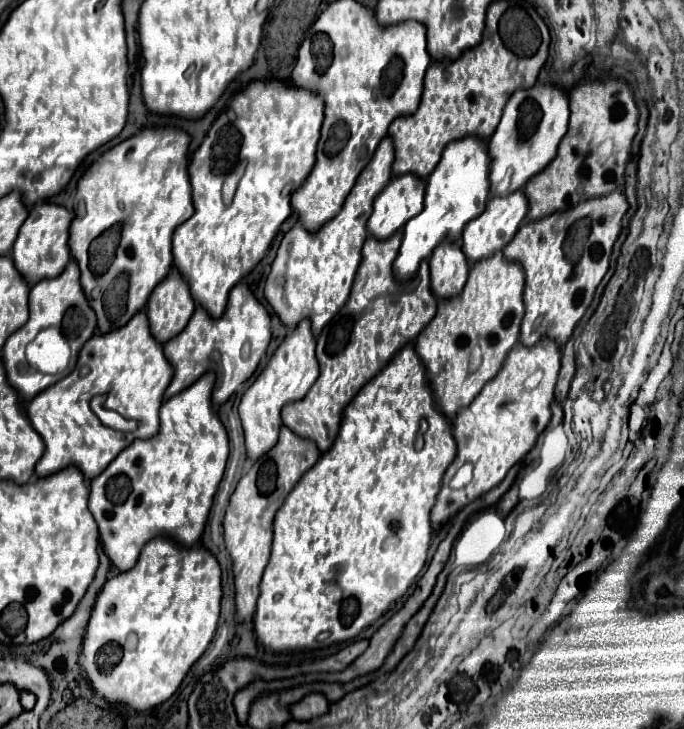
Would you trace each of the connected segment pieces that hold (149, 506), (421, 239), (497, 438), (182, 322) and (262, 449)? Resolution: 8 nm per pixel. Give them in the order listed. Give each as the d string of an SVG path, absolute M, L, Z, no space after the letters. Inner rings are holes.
M207 371L193 385L167 399L159 411L161 417L159 433L151 439L135 439L129 447L125 447L121 455L113 459L113 463L105 471L101 471L91 481L89 509L99 525L99 537L103 549L117 571L131 569L137 563L143 545L157 535L173 537L179 545L189 545L189 547L201 539L213 503L213 495L223 477L225 463L229 457L227 431L221 419L217 417L211 401L213 385L215 385L215 373Z
M463 137L445 147L439 165L427 177L423 211L403 227L401 249L393 265L395 277L399 281L413 277L419 269L421 259L427 259L439 241L443 241L445 237L459 239L467 221L471 221L485 209L491 185L489 173L491 173L491 155L487 149L487 141L479 137Z
M545 337L533 347L517 343L509 351L501 371L491 381L485 383L481 393L467 407L463 407L457 413L457 417L453 419L453 437L457 441L457 457L445 471L441 491L433 507L435 525L445 523L467 503L481 497L495 485L499 485L505 479L507 471L531 451L537 437L545 431L547 423L551 421L551 401L553 401L553 389L555 389L559 365L561 365L561 347L557 345L555 339ZM535 371L541 371L543 379L535 389L527 391L523 383ZM467 461L475 465L471 483L463 489L451 489L449 487L451 477Z
M173 267L169 275L153 289L147 301L147 317L151 333L159 343L165 343L171 337L175 337L187 325L195 309L189 283L177 271L179 269Z
M303 319L301 325L295 325L293 331L285 335L281 345L275 349L269 363L261 371L261 375L257 375L253 385L241 397L239 417L243 423L245 447L247 447L247 455L251 461L267 453L277 443L283 405L305 397L305 393L311 389L317 377L319 377L319 365L315 357L315 337L311 331L311 321Z

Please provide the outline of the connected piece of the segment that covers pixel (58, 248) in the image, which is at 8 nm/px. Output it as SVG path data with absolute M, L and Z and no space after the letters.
M37 203L31 207L29 217L25 219L11 251L11 257L19 267L19 273L23 273L23 277L31 285L35 285L45 277L57 277L57 273L61 273L61 269L71 261L71 249L69 249L71 221L73 215L63 205Z

